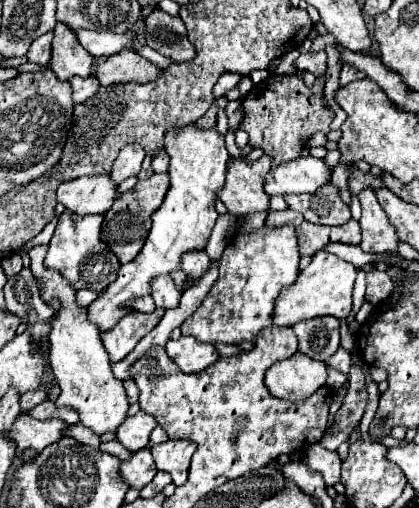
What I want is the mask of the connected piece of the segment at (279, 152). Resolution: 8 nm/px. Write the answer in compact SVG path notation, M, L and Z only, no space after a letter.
M274 74L268 76L264 82L256 84L242 100L244 120L240 128L248 132L250 146L258 146L264 150L266 156L272 156L272 168L276 168L276 164L298 158L314 132L330 130L334 110L324 104L322 88L324 78L316 78L314 86L306 86L304 80L298 78L296 74L294 76Z

